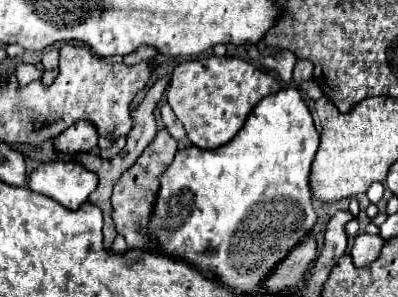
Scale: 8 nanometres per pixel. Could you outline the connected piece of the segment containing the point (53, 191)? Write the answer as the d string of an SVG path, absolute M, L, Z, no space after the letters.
M53 160L43 162L33 170L27 186L33 192L57 200L69 210L77 210L97 188L97 182L97 176L85 170L79 162Z

